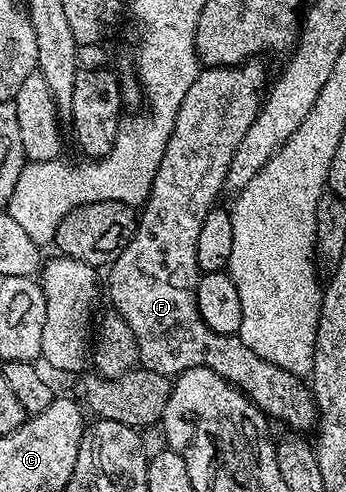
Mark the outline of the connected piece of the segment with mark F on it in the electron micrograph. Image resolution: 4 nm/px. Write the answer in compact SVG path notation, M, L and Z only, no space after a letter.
M252 58L243 61L241 66L207 66L199 71L193 86L189 86L185 99L181 101L181 108L177 110L173 132L169 134L161 166L153 178L151 193L142 205L135 235L109 266L108 272L111 273L105 276L105 288L111 291L111 304L115 307L112 309L127 322L129 330L133 330L139 351L138 363L142 367L153 370L153 374L172 378L190 368L213 370L232 386L240 388L263 411L264 416L288 424L291 427L288 429L296 433L307 434L317 424L315 399L310 387L300 377L281 370L279 366L273 366L271 362L265 362L263 358L257 358L257 354L245 346L238 334L222 336L209 330L197 310L197 286L201 275L197 266L197 238L201 238L201 226L205 226L205 218L216 207L218 200L215 199L219 191L224 191L229 162L233 162L233 154L237 146L241 146L245 130L253 126L255 115L265 99L269 76L267 80L267 72L259 63L258 59Z

